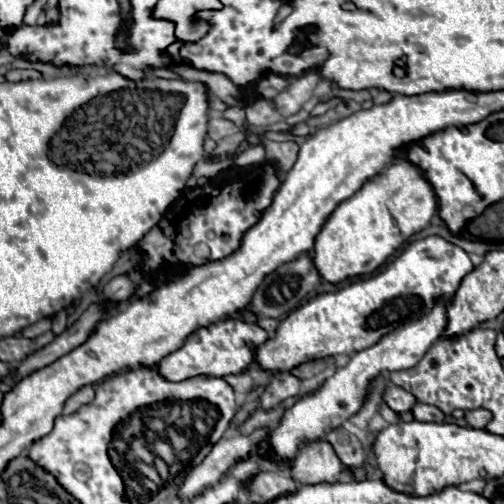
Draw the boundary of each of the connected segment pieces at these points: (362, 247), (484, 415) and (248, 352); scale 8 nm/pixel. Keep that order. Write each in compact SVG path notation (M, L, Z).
M398 159L388 169L378 173L374 179L364 183L362 189L354 197L350 197L344 203L340 203L338 209L330 215L330 219L326 221L326 225L322 227L322 231L316 237L314 265L320 271L322 279L330 281L330 283L342 283L342 281L348 281L348 279L354 279L354 277L370 275L408 237L412 237L414 233L422 231L436 213L438 213L438 199L436 199L436 193L434 193L432 185L424 177L424 173L414 163L410 163L406 159Z
M474 409L474 411L466 411L466 417L464 417L464 419L468 421L470 427L474 427L474 429L484 429L486 423L492 419L492 413L486 411L486 409Z
M226 317L220 319L208 327L196 329L180 349L174 353L166 355L160 363L160 375L168 381L184 381L196 375L210 375L210 377L224 377L224 375L234 375L242 373L254 357L254 351L258 345L262 345L268 339L268 333L260 329L258 325L244 323L242 319Z

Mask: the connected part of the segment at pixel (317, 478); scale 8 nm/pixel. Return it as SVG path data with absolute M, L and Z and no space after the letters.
M326 439L308 441L308 445L300 445L300 453L296 453L290 477L298 479L304 485L324 481L336 483L342 477L342 467L344 465Z

